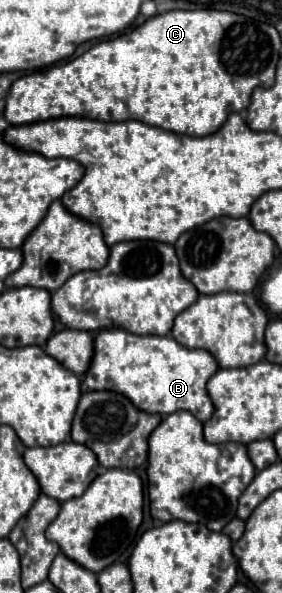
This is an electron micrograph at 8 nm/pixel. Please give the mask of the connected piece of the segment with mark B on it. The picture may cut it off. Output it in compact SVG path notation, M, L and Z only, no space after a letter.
M103 329L95 337L95 355L91 361L89 371L85 373L81 381L81 389L113 389L125 397L129 397L137 409L147 411L147 413L159 413L159 415L169 415L175 411L189 411L193 413L199 421L207 421L215 407L213 401L207 393L207 381L209 377L219 369L219 363L207 349L187 349L181 343L177 343L171 335L159 337L159 335L135 335L125 329Z

